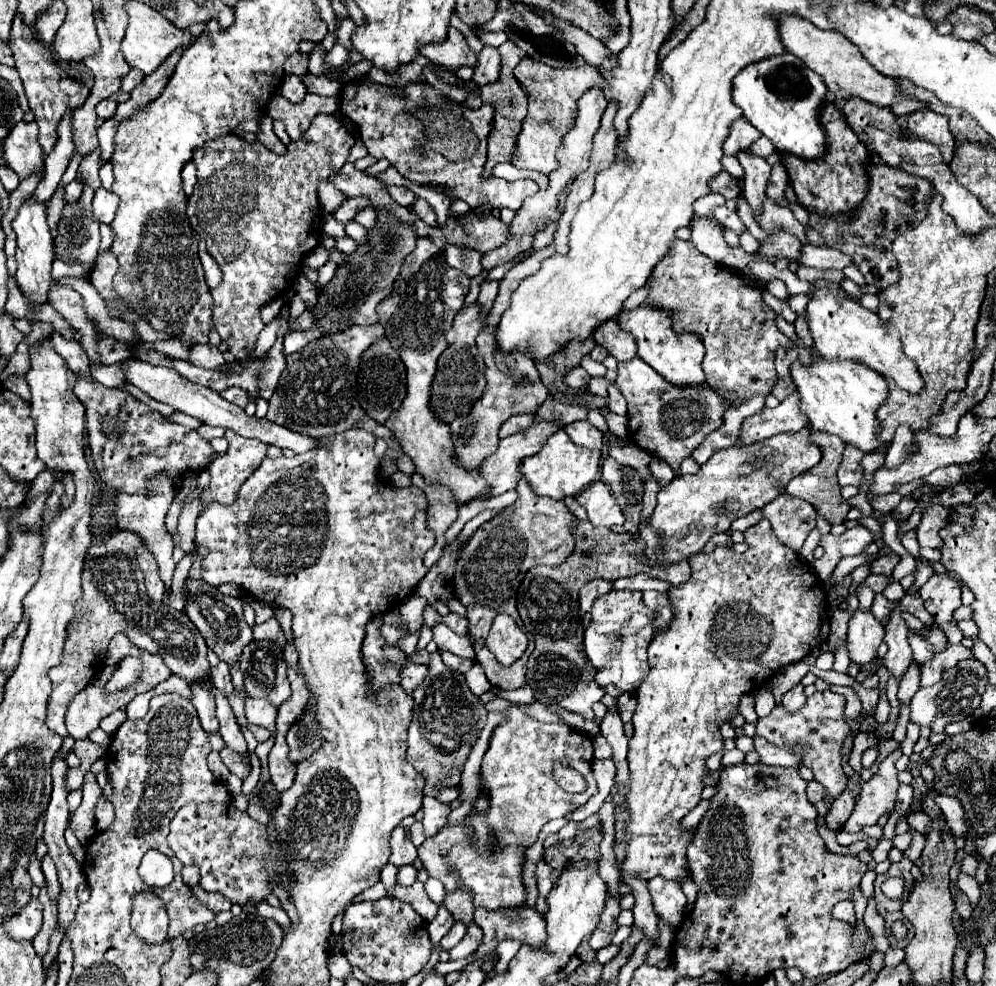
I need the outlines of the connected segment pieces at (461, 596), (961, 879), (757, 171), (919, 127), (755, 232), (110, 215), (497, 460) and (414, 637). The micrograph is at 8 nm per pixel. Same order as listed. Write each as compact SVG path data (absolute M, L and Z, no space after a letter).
M524 478L520 480L516 490L520 498L516 500L514 510L498 514L496 518L486 522L488 530L478 528L472 534L466 548L462 550L462 556L458 558L454 574L456 598L466 606L470 634L476 638L476 662L486 670L490 684L500 690L516 690L526 684L524 674L528 656L518 658L511 666L502 666L486 646L486 634L492 626L492 620L502 610L516 622L520 622L516 610L516 592L524 574L534 566L560 566L574 550L572 526L578 524L578 518L570 514L564 502L534 496Z
M960 872L960 876L958 876L958 888L970 898L970 904L972 904L972 908L976 908L978 906L978 900L980 900L980 890L978 890L978 882L976 882L976 878L974 876L968 876L968 874L964 874L964 872Z
M740 150L736 154L736 158L744 168L744 196L746 196L748 204L752 206L752 210L756 210L766 196L766 182L770 178L770 164L764 158L750 154L748 150Z
M922 108L922 110L916 110L916 112L908 114L906 124L908 124L908 130L918 140L936 144L940 148L942 156L944 156L944 162L950 162L954 158L956 140L954 140L954 134L948 128L948 118L946 116L936 114L930 108Z
M742 190L739 195L739 202L737 204L737 214L741 221L746 226L747 230L751 233L754 238L767 238L767 233L758 226L755 222L754 216L752 214L751 208L747 204L744 196L742 195Z
M100 187L95 191L92 209L94 217L101 223L111 224L119 206L119 198L111 191Z
M534 420L530 428L500 440L498 450L492 456L488 456L480 466L480 472L486 474L488 480L496 480L490 494L498 496L508 490L514 490L518 480L522 478L518 464L524 458L534 456L544 446L544 442L560 428L564 428L564 424L560 424L558 420Z
M416 631L415 633L410 634L409 636L400 640L397 644L397 647L399 647L407 656L410 656L416 651L418 637L419 631Z

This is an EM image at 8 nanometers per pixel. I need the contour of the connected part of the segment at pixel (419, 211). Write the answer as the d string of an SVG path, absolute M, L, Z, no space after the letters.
M418 198L410 210L412 210L416 216L420 216L424 222L428 222L428 224L432 224L432 226L438 226L434 210L432 210L432 208L430 208L430 204L428 204L428 202L424 202L422 198Z

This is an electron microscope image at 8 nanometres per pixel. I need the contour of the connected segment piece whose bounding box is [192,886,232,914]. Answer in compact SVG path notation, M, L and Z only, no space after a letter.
M192 888L194 890L194 894L198 896L198 898L202 898L202 902L210 908L210 910L214 910L216 914L218 912L222 912L222 910L230 910L232 908L232 902L226 898L226 896L222 896L220 892L206 892L204 888Z

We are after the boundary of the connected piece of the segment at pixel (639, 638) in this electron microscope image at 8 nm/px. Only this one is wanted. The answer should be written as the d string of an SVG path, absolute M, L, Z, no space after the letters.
M612 590L592 606L592 622L584 632L584 650L598 668L596 680L606 688L614 684L620 692L632 692L648 674L646 648L654 638L654 612L642 602L642 592Z

